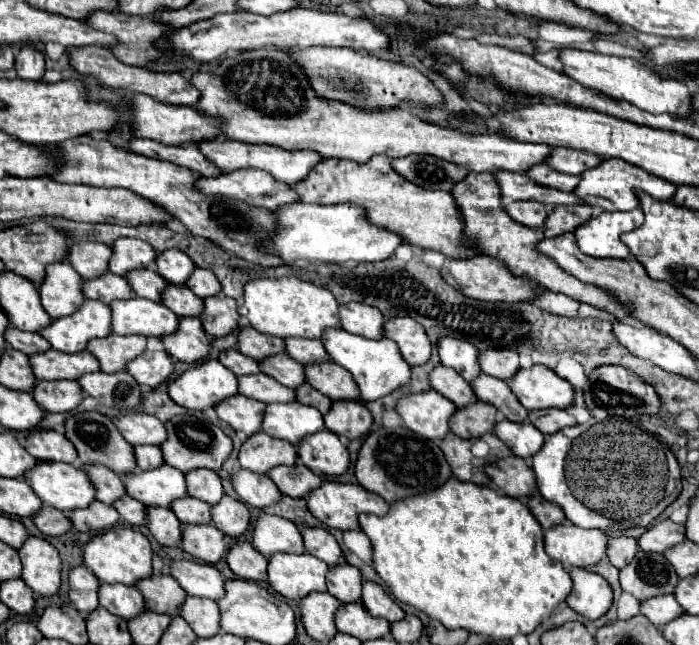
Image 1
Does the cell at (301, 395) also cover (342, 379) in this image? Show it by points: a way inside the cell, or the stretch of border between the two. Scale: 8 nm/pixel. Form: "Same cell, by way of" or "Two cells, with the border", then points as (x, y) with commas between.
Two cells, with the border (306, 383), (333, 401)

